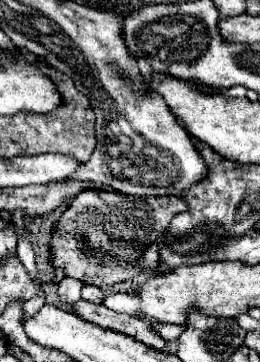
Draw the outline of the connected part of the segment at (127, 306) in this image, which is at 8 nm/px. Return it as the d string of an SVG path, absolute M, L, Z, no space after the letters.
M110 294L104 298L104 306L116 312L126 312L136 316L138 312L138 298L136 296L128 296L128 294Z

